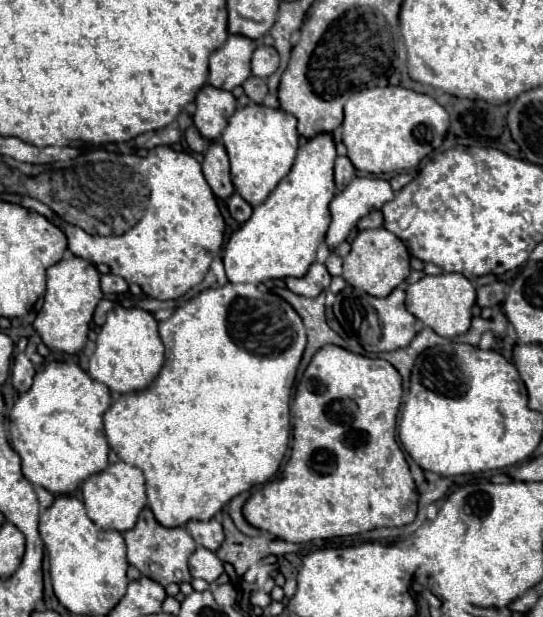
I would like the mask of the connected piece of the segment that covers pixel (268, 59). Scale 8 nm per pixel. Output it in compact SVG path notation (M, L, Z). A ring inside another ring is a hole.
M257 46L255 52L253 52L253 58L251 58L251 72L253 76L259 76L259 78L267 78L271 76L279 66L279 54L273 46Z

